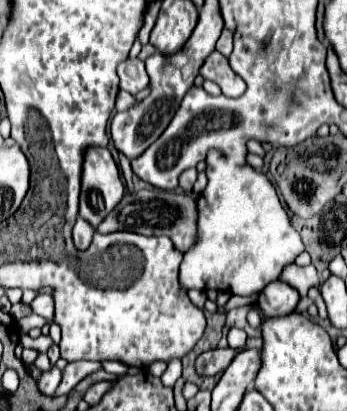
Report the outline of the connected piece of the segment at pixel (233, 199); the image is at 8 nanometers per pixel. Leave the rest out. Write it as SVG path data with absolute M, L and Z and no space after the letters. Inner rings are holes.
M210 150L206 158L206 176L208 184L198 194L198 232L196 246L184 252L184 260L180 266L180 282L186 290L224 290L236 296L252 296L260 292L268 282L276 280L288 264L294 264L296 256L302 254L304 244L300 234L292 228L286 210L282 208L276 188L270 184L266 174L256 172L252 166L236 166L220 150Z

